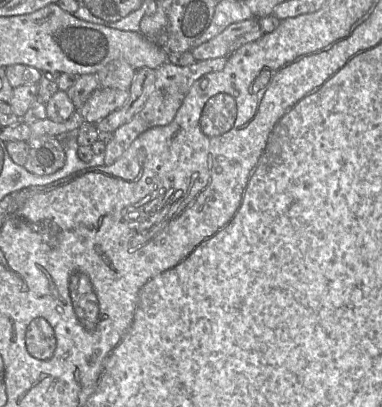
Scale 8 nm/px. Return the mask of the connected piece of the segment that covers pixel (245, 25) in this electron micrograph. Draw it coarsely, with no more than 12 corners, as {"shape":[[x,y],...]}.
{"shape":[[256,17],[233,23],[191,51],[196,61],[228,57],[230,45],[259,26]]}

